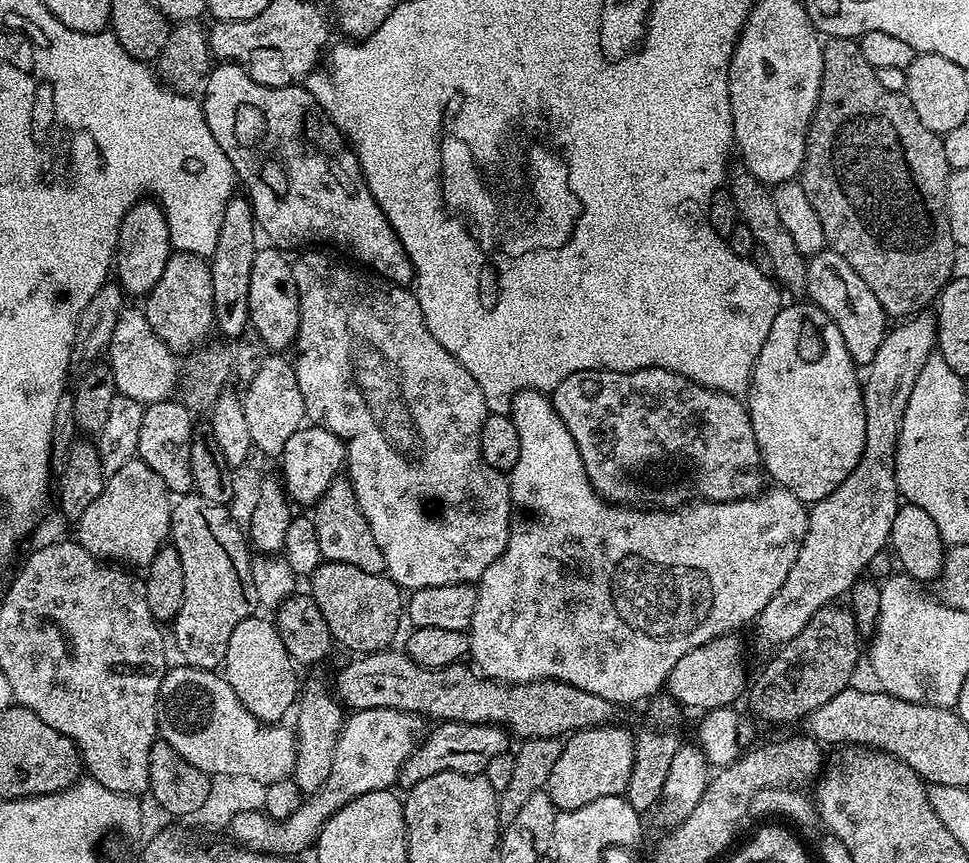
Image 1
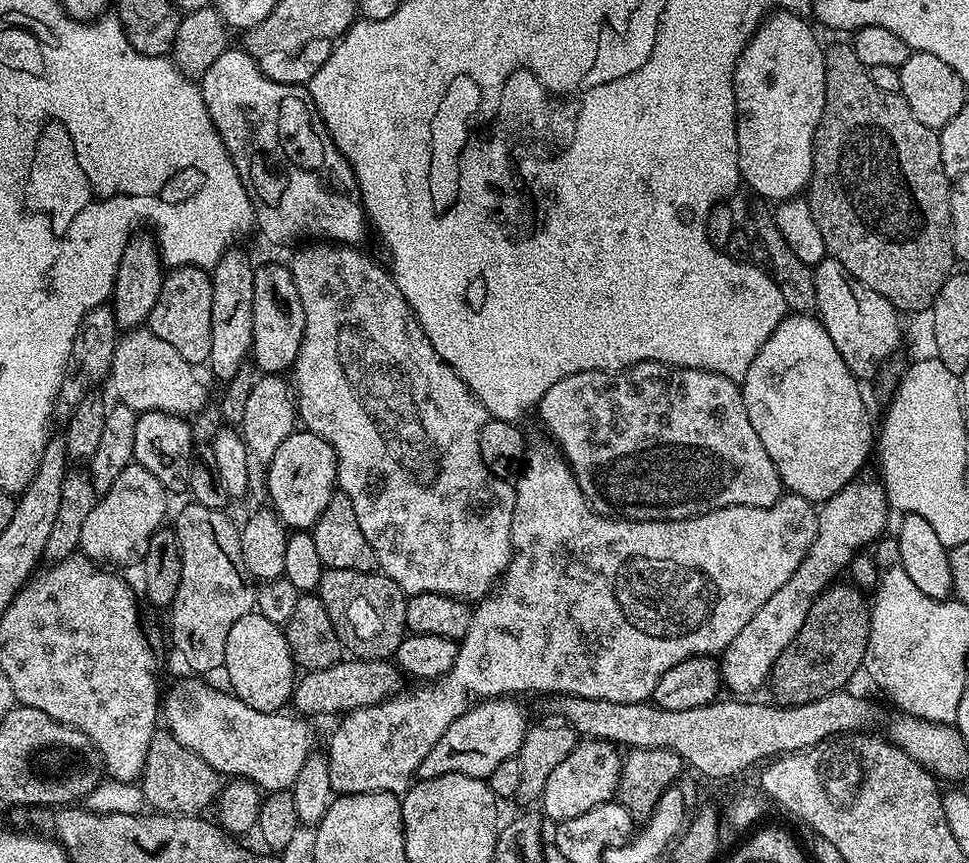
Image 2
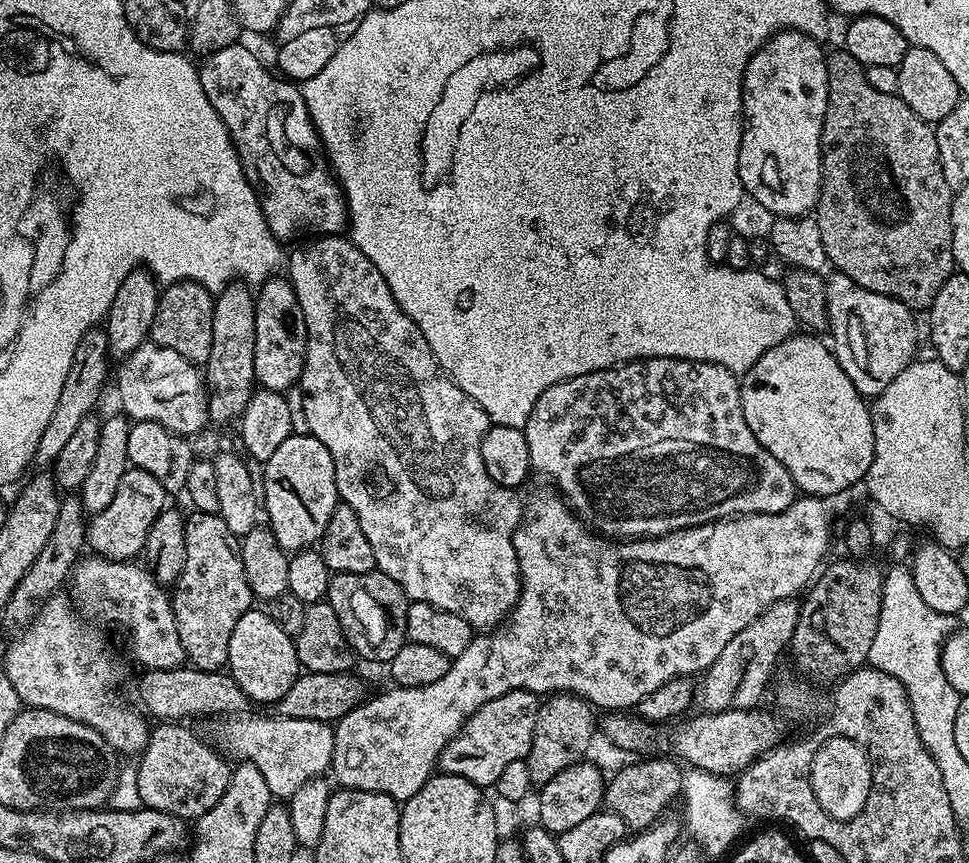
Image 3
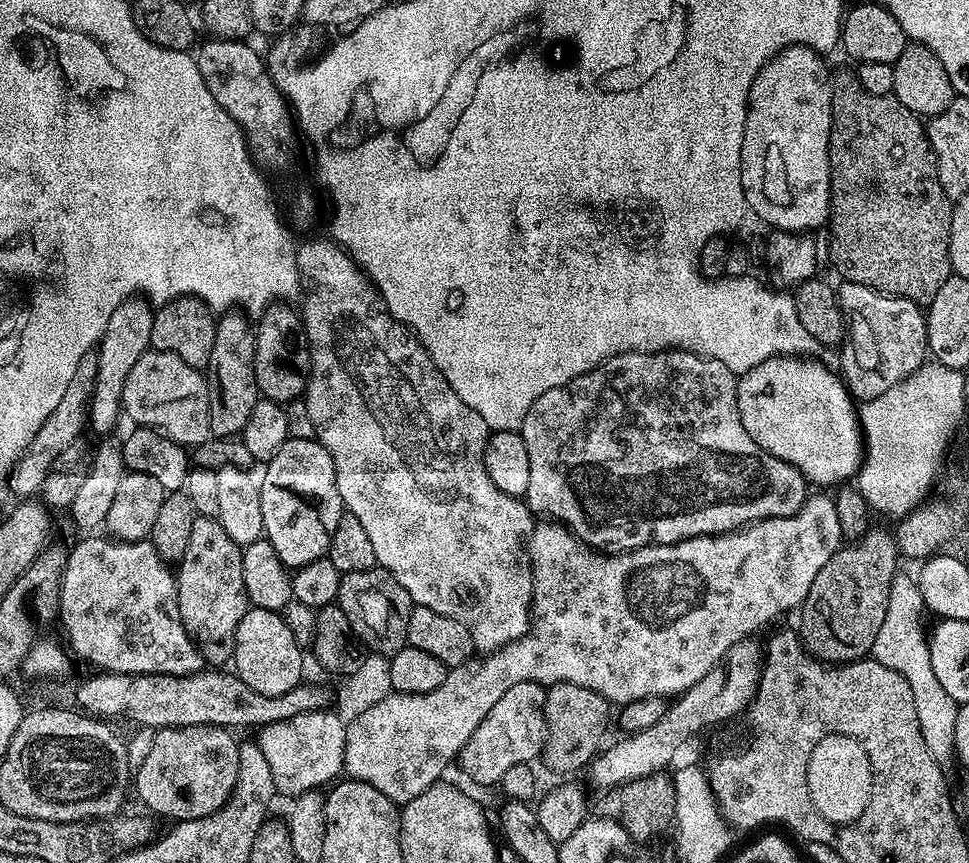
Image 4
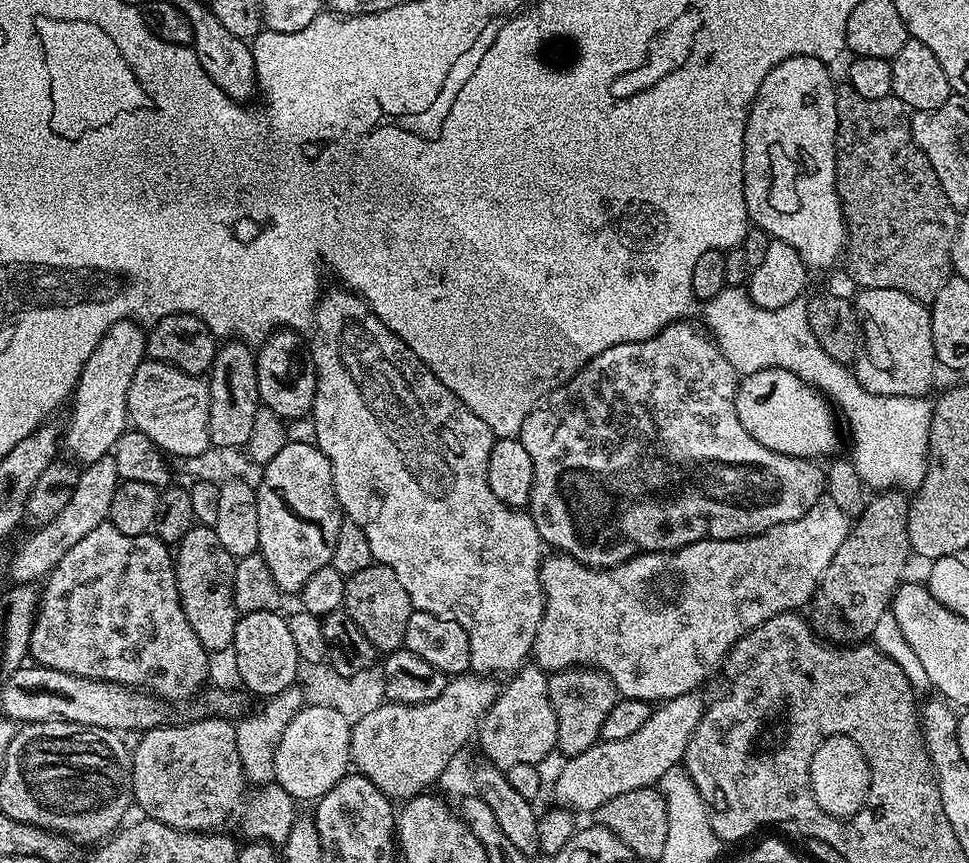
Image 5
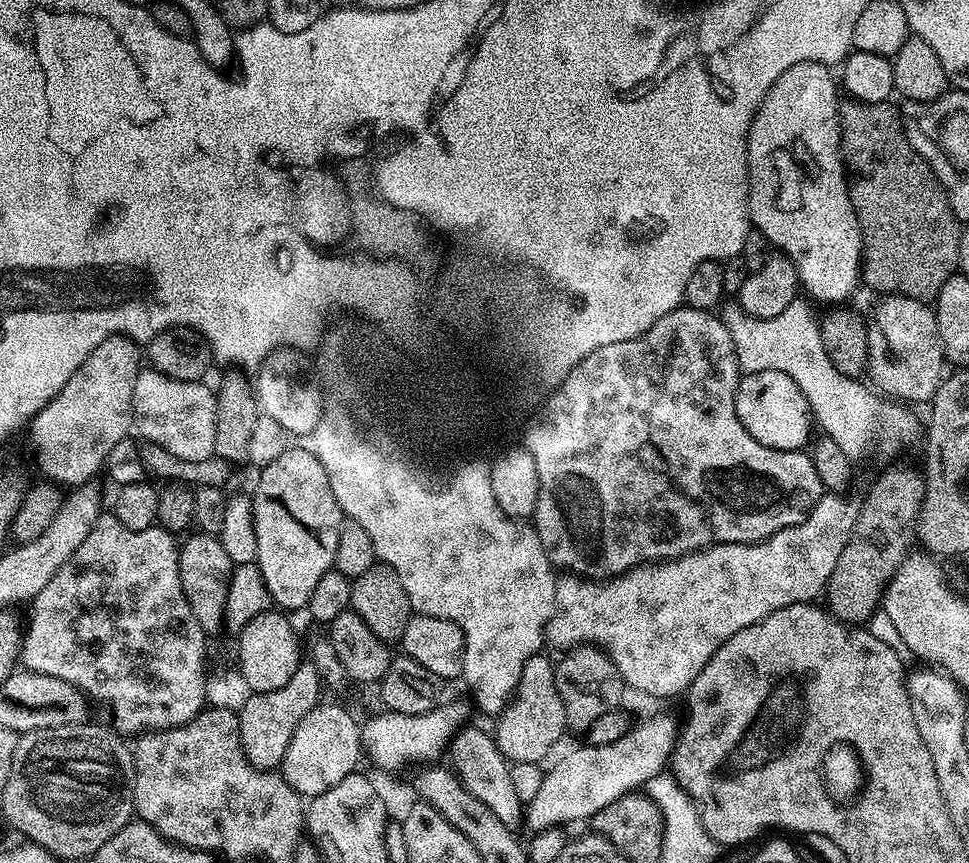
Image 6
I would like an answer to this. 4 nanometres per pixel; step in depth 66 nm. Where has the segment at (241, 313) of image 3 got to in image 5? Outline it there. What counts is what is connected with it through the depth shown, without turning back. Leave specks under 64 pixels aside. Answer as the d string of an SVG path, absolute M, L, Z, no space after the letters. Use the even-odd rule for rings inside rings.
M235 339L221 343L206 376L210 394L209 445L243 449L250 442L250 430L254 430L254 418L261 408L256 373L256 352L249 345Z

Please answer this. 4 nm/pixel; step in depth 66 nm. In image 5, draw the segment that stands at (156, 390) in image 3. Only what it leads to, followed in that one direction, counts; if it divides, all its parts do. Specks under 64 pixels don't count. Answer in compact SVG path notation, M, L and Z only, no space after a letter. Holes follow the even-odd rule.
M145 358L134 373L128 395L131 427L146 434L169 457L196 456L209 447L210 394L201 377L178 370L173 364Z

